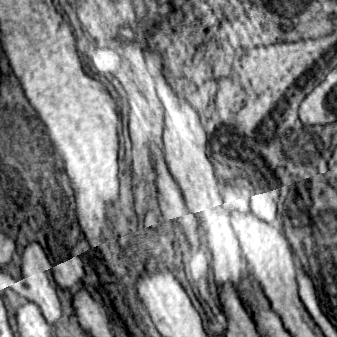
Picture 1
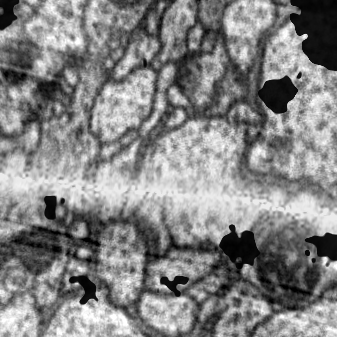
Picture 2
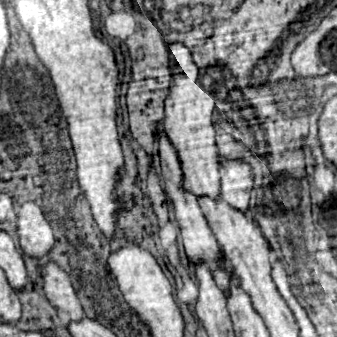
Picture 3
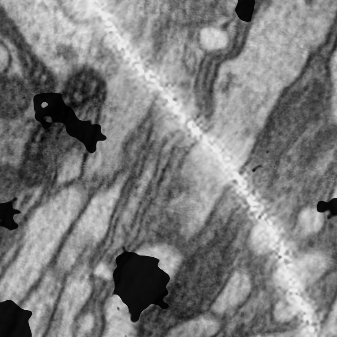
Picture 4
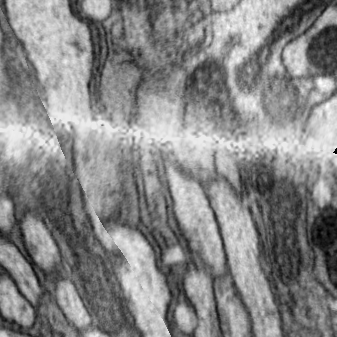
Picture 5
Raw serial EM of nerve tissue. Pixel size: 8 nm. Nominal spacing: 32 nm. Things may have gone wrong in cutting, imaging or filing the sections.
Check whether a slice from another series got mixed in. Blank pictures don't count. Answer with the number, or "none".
2

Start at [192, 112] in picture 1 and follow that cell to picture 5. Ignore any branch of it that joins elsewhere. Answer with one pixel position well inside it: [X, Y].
[160, 113]

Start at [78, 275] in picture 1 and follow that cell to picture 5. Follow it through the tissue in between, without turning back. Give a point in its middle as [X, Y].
[45, 253]

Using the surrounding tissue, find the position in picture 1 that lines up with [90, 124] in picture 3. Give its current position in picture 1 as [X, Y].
[89, 160]

